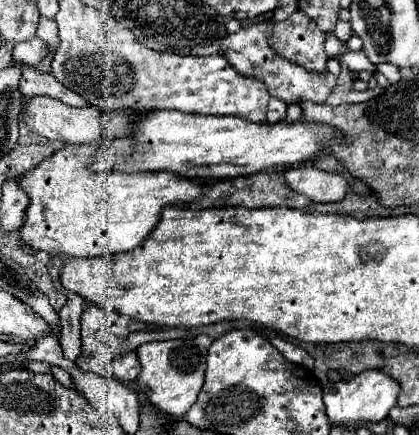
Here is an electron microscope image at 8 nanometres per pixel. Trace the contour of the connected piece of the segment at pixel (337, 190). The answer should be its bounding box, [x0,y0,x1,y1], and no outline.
[283,166,347,202]

